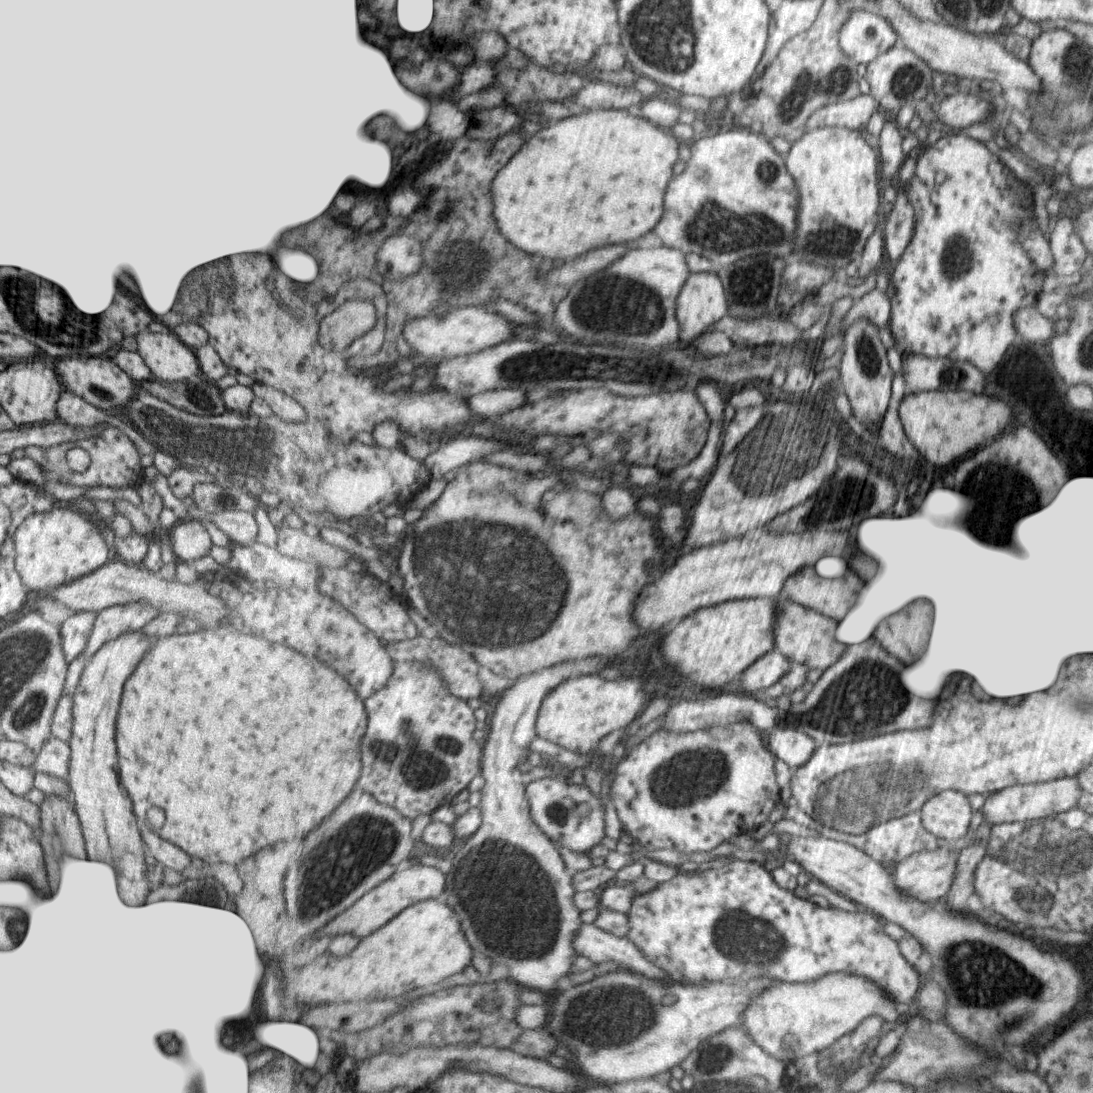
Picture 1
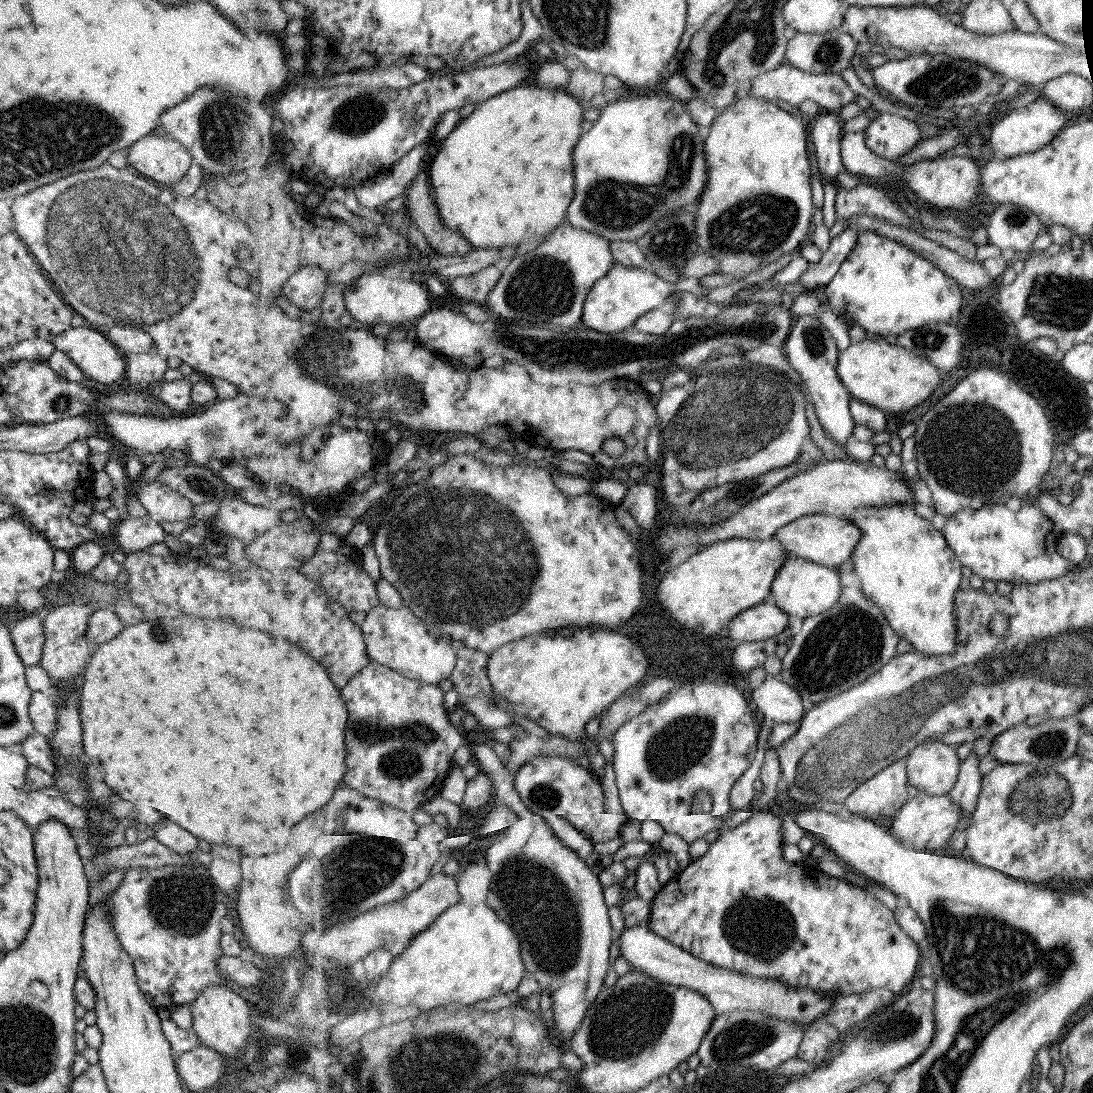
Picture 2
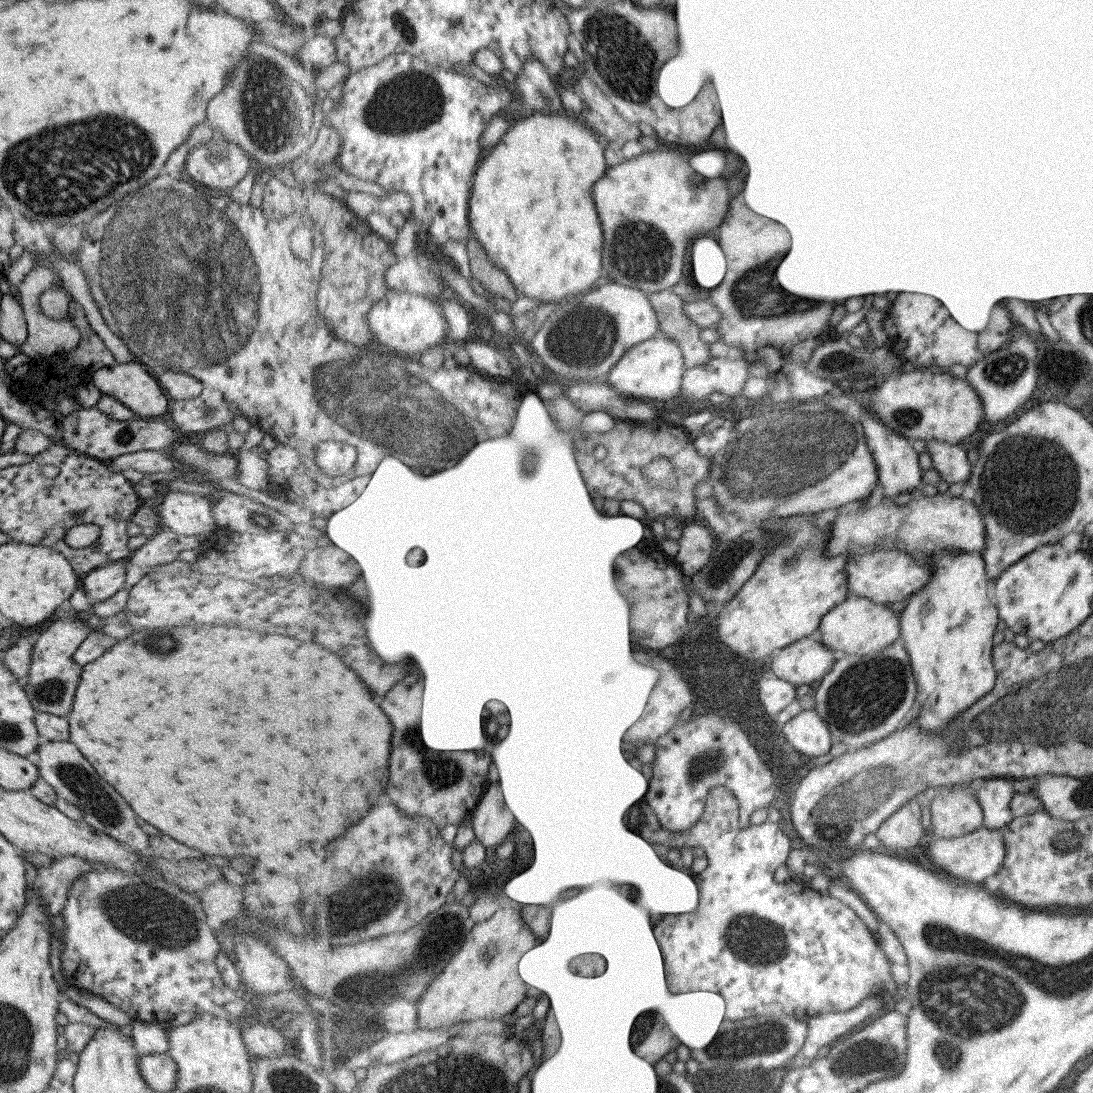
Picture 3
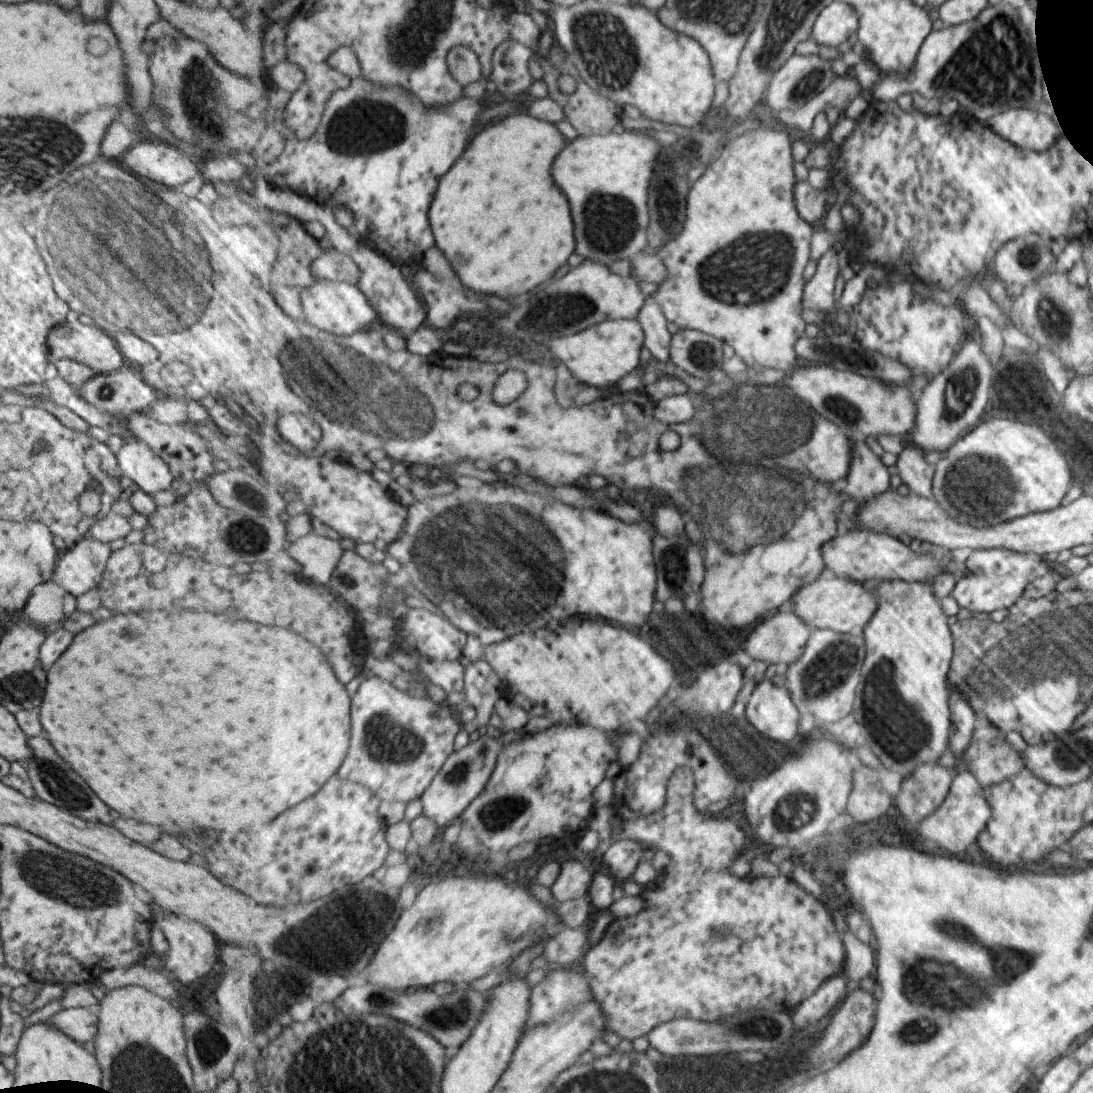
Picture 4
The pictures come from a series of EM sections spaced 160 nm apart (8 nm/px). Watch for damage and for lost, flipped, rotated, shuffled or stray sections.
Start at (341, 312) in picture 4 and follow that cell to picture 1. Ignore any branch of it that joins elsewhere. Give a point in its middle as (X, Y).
(460, 332)

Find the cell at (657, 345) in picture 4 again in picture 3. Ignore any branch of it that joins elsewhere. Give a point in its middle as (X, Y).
(674, 322)

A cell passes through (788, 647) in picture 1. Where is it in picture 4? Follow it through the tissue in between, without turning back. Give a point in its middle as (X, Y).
(845, 606)

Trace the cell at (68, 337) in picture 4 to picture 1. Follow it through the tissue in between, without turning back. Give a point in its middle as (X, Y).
(168, 358)

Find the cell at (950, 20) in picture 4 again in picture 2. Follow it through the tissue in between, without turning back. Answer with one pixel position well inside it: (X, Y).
(984, 15)

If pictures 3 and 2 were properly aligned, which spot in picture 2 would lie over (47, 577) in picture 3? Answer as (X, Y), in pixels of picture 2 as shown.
(31, 562)

